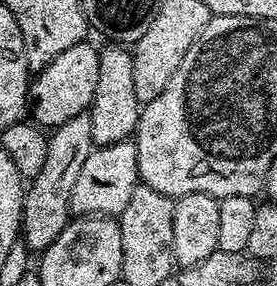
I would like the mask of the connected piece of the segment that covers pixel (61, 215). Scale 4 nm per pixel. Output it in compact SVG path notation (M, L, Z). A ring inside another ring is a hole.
M80 112L71 122L52 129L48 133L47 159L43 162L39 174L28 181L25 199L21 202L20 239L30 253L40 254L59 238L59 234L71 219L69 199L71 190L75 190L75 182L79 178L79 170L83 170L83 162L92 154L95 147L91 138L91 118L88 112Z

